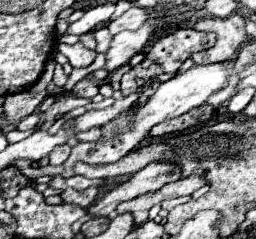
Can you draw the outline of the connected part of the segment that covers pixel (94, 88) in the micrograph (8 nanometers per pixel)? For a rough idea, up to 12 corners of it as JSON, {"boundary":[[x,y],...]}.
{"boundary":[[83,77],[73,89],[77,97],[93,99],[99,93],[99,81]]}

